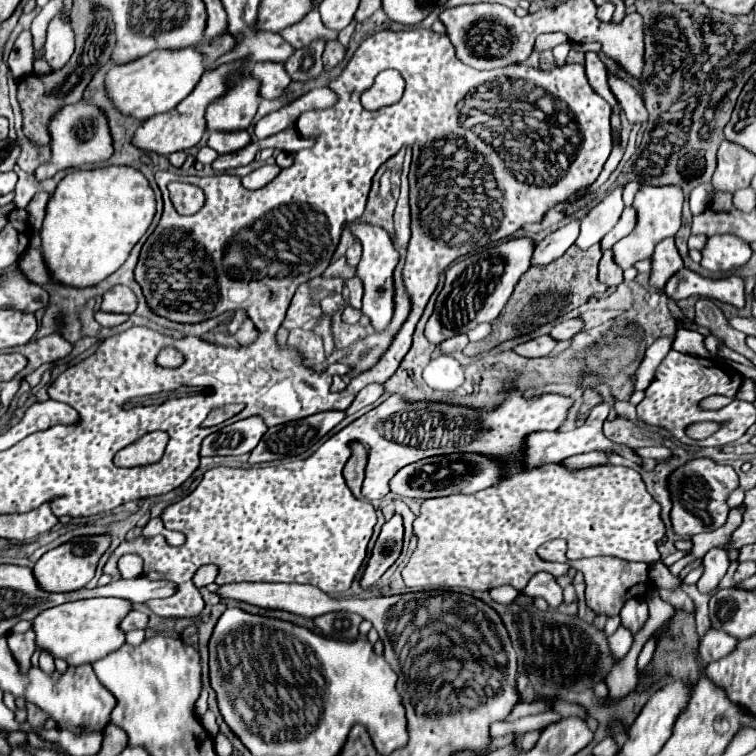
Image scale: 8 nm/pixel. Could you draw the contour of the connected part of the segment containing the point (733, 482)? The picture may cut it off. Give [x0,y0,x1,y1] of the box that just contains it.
[667,458,739,538]

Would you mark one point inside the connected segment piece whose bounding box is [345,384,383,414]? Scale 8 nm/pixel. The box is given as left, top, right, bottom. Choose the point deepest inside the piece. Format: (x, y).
(370, 394)

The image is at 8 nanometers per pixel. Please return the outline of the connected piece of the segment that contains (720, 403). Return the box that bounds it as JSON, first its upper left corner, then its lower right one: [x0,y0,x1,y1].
[700,395,732,409]

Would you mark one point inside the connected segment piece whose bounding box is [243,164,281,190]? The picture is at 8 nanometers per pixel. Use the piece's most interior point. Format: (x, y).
(260, 177)

